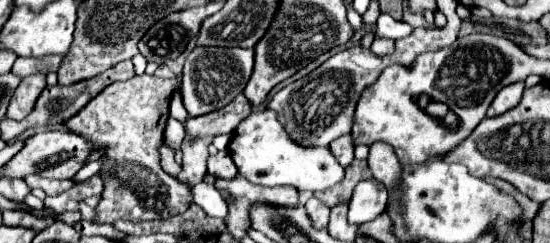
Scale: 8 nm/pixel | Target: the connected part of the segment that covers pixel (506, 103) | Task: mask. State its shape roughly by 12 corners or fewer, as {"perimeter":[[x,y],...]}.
{"perimeter":[[513,82],[497,92],[487,116],[499,116],[521,100],[523,82]]}

